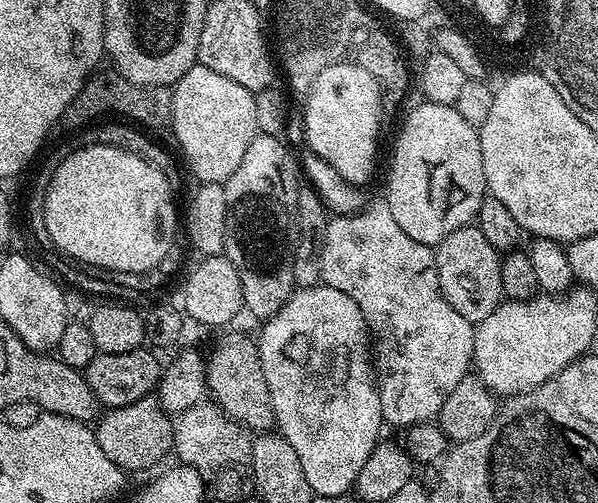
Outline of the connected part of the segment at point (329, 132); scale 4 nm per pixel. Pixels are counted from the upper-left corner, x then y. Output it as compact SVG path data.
M327 66L310 87L305 105L304 144L309 151L326 160L343 179L361 187L373 173L381 121L381 89L375 78L361 66Z

